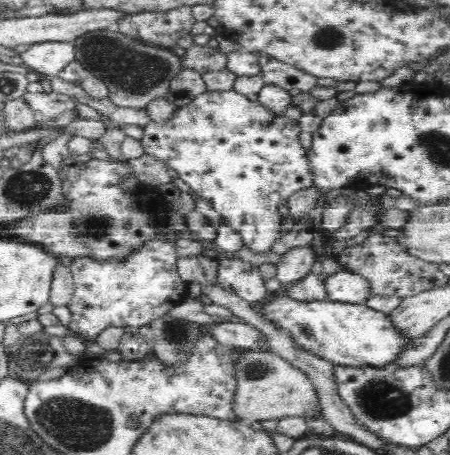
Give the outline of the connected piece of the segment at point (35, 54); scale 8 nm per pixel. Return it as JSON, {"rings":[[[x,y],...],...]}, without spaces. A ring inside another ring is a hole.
{"rings":[[[44,41],[23,47],[20,55],[25,65],[36,76],[54,77],[75,58],[73,41]]]}

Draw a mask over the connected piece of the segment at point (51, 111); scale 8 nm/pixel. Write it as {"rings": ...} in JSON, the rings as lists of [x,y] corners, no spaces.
{"rings":[[[52,89],[51,92],[23,92],[23,101],[33,110],[36,122],[52,120],[64,111],[74,110],[76,100],[69,94]]]}

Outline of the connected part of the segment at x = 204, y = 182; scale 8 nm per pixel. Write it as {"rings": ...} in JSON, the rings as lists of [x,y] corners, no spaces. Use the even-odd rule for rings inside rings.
{"rings":[[[234,89],[230,90],[206,90],[197,94],[187,102],[184,106],[177,107],[174,114],[166,120],[150,120],[141,130],[137,131],[138,137],[142,143],[143,151],[153,156],[156,160],[163,160],[170,168],[177,171],[179,178],[182,178],[194,190],[194,194],[198,197],[203,197],[209,200],[214,209],[220,213],[221,217],[227,220],[233,228],[236,228],[243,237],[244,243],[248,244],[253,250],[257,252],[268,252],[272,248],[272,244],[280,238],[280,224],[281,217],[279,214],[279,205],[284,205],[286,199],[295,192],[300,190],[310,190],[316,187],[314,178],[314,169],[312,169],[311,158],[308,157],[308,149],[304,148],[300,143],[300,134],[302,134],[302,127],[294,118],[288,118],[286,115],[274,114],[266,105],[259,100],[252,101]]]}

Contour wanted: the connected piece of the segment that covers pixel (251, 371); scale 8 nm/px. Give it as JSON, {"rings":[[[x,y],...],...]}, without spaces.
{"rings":[[[252,351],[240,361],[236,373],[239,374],[239,389],[235,396],[235,412],[244,423],[290,417],[311,420],[312,414],[316,420],[323,418],[320,397],[310,375],[282,356],[272,351]]]}

